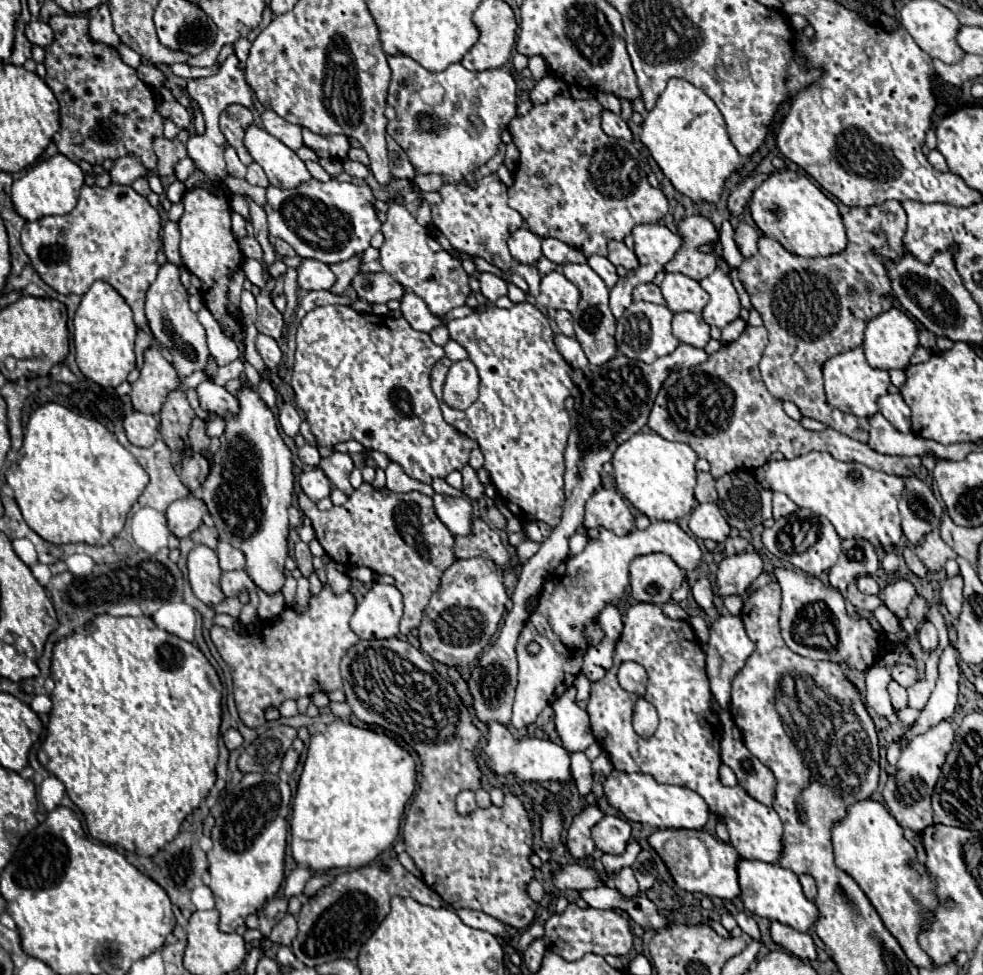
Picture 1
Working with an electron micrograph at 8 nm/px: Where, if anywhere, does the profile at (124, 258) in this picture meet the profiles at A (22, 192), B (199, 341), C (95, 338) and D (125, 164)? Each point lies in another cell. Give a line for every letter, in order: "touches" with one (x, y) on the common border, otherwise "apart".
A: touches (59, 214)
B: touches (145, 297)
C: touches (118, 294)
D: touches (121, 184)

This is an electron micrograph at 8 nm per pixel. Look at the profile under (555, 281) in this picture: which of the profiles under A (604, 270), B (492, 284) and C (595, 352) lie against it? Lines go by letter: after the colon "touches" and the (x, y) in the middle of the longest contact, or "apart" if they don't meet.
A: apart
B: apart
C: touches (575, 285)

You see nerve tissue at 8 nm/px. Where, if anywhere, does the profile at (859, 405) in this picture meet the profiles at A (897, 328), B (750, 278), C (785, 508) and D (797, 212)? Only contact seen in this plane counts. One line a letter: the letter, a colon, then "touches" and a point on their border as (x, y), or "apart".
A: touches (870, 364)
B: touches (824, 389)
C: apart
D: apart

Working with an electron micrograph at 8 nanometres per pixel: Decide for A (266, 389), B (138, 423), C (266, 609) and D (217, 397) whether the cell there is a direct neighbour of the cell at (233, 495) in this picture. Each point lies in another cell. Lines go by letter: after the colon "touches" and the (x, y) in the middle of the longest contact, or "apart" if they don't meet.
A: touches (262, 398)
B: apart
C: touches (268, 592)
D: touches (233, 412)

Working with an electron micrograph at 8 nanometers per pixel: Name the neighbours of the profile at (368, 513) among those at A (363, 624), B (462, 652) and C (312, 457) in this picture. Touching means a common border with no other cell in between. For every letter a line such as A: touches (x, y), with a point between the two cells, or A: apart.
A: touches (403, 605)
B: touches (434, 592)
C: apart

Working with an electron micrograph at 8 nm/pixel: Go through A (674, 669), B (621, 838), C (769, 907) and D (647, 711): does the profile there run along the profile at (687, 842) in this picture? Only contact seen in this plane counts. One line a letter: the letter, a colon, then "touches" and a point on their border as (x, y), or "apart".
A: touches (734, 849)
B: apart
C: touches (737, 876)
D: apart

